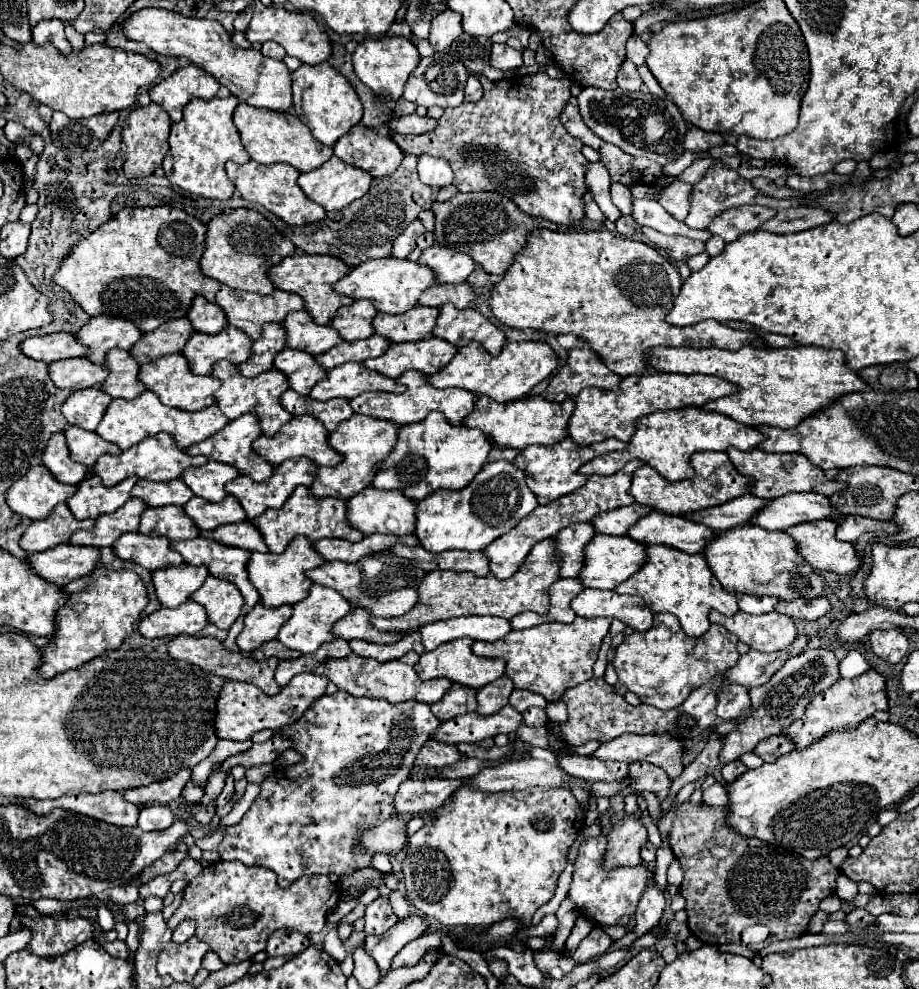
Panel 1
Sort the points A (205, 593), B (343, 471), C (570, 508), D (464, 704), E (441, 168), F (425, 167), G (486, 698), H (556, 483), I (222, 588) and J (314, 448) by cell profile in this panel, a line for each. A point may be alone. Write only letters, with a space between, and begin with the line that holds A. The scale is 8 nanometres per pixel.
A I
B
C
D
E F
G
H
J

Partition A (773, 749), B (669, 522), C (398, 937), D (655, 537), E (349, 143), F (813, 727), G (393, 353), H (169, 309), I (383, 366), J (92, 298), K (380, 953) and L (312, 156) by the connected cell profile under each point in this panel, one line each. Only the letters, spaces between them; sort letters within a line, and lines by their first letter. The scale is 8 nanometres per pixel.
A
B D
C K
E
F
G I
H J
L

